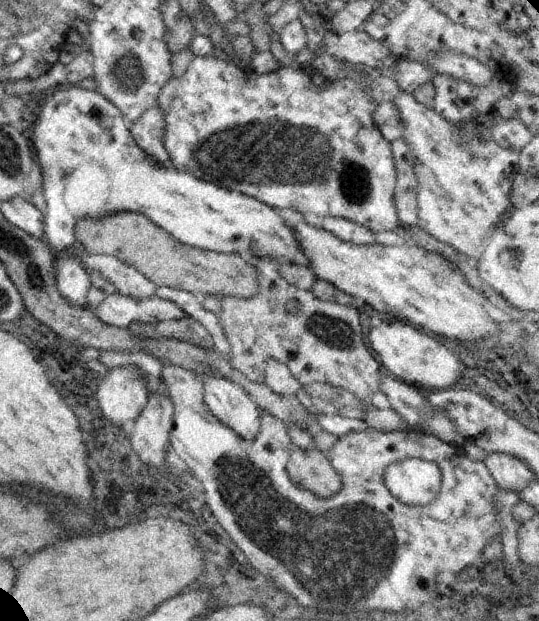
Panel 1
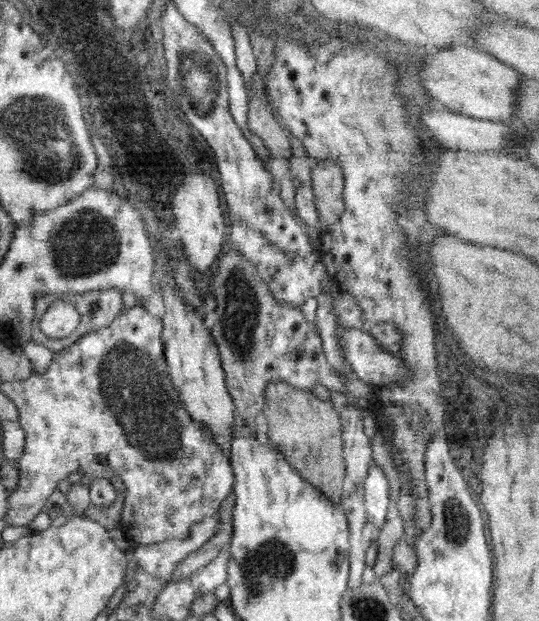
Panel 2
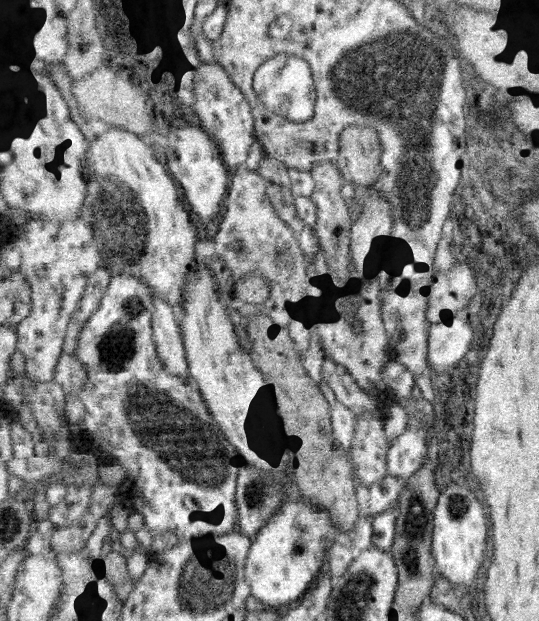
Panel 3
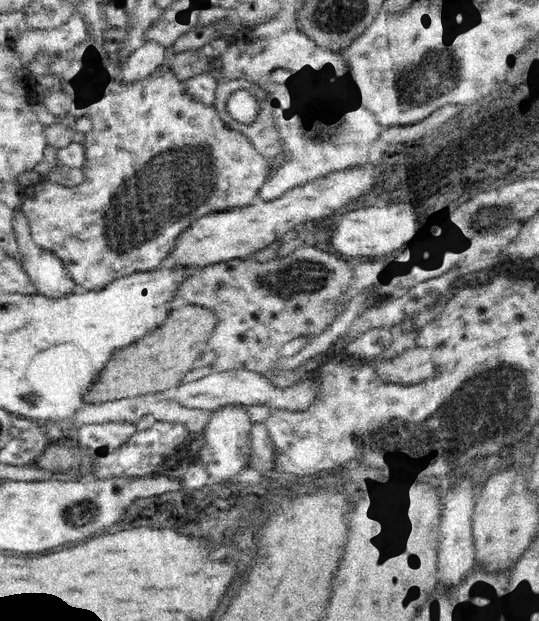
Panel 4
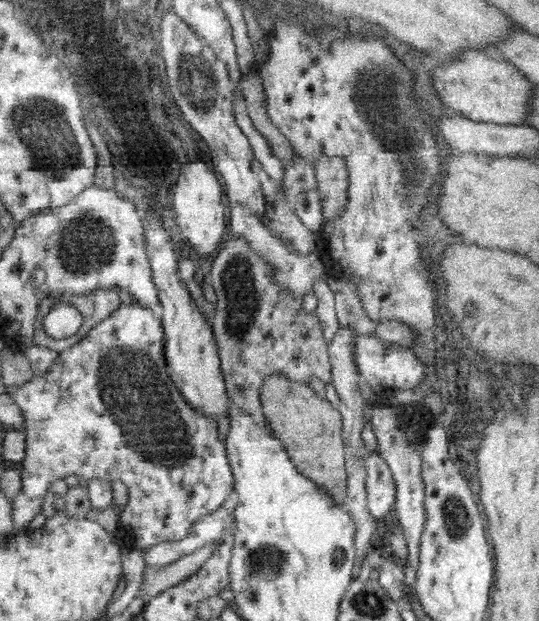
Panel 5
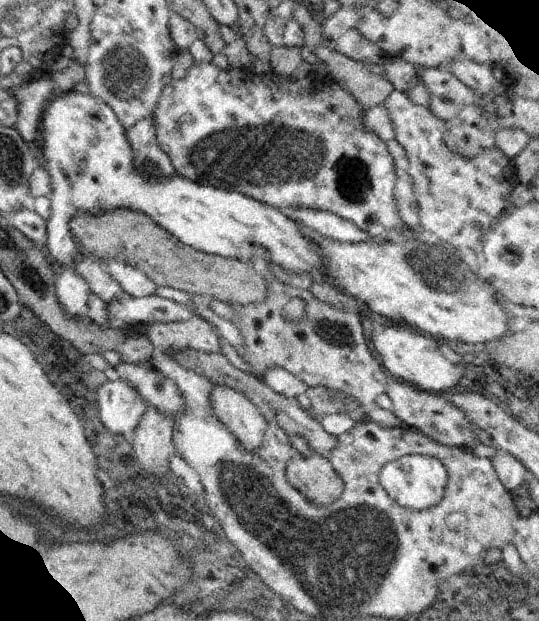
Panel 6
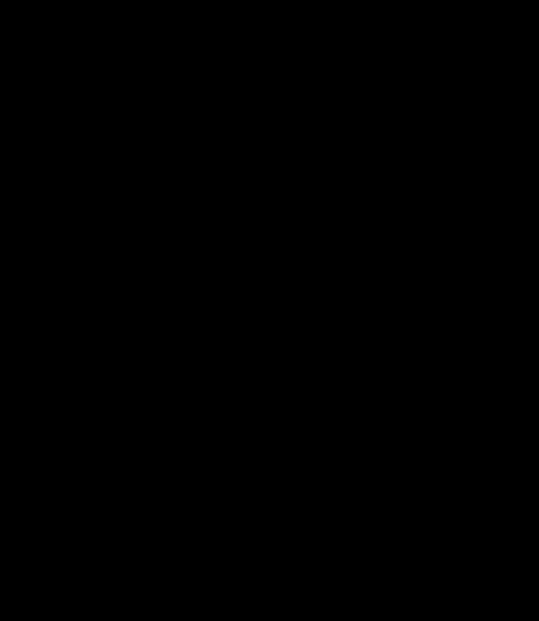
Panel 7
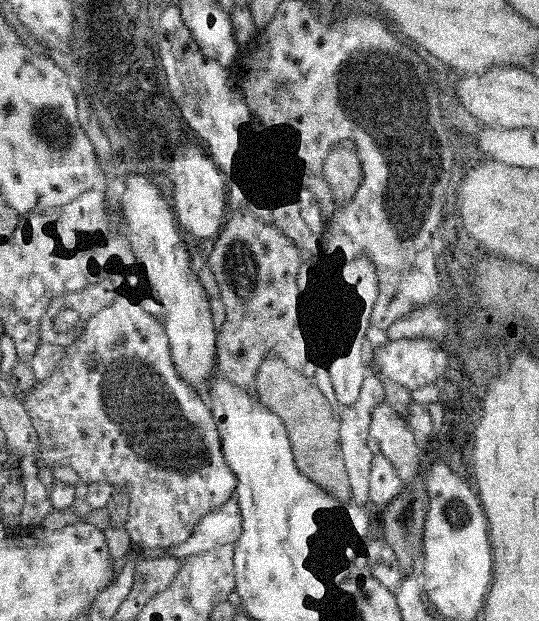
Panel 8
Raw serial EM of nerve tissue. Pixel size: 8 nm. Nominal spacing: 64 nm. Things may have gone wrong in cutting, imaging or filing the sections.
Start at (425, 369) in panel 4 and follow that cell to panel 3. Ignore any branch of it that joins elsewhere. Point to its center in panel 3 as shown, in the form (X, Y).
(361, 161)

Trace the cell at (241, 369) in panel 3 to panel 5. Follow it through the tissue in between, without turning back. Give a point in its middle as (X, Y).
(295, 553)

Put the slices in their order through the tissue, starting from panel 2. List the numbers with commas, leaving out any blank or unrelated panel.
2, 5, 4, 8, 1, 6, 3

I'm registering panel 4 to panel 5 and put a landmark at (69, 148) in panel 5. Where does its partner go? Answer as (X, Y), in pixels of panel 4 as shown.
(415, 98)

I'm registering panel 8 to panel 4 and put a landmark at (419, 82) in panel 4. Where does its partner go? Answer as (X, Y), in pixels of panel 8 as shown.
(54, 143)

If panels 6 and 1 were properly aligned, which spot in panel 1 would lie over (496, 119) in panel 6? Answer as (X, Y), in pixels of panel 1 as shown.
(497, 120)

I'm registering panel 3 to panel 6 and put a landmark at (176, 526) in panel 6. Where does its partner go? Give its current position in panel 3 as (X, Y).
(487, 222)

